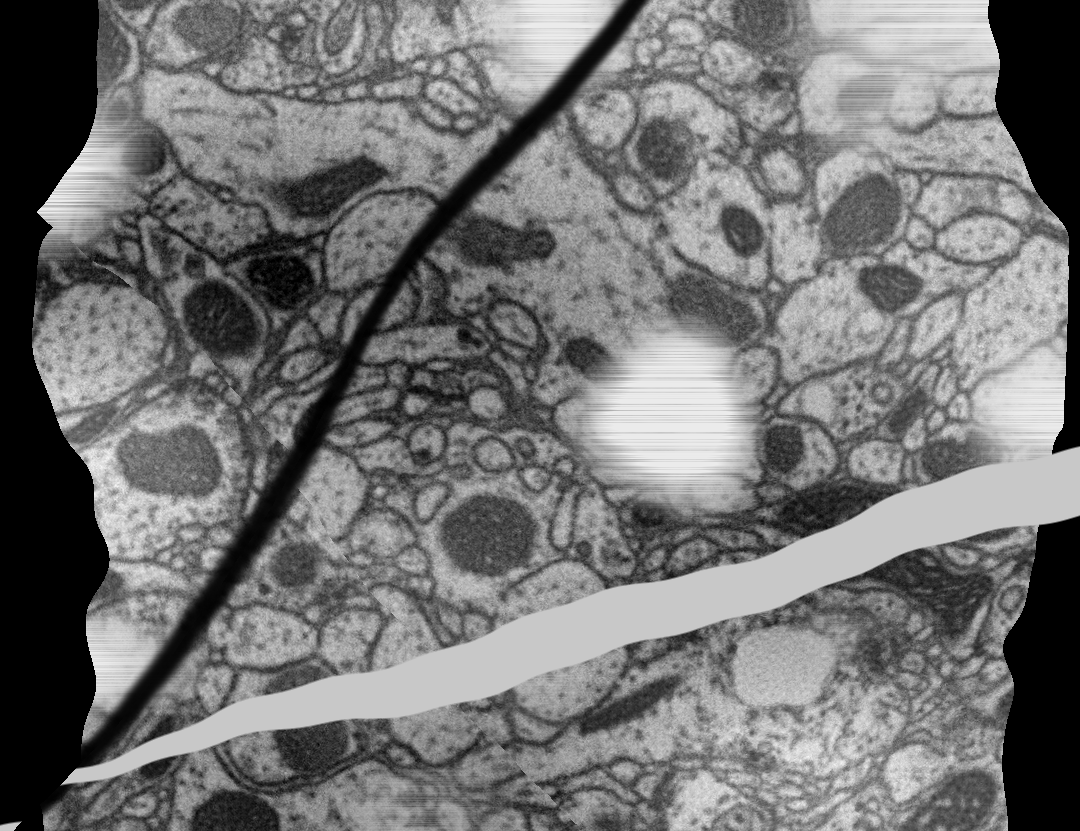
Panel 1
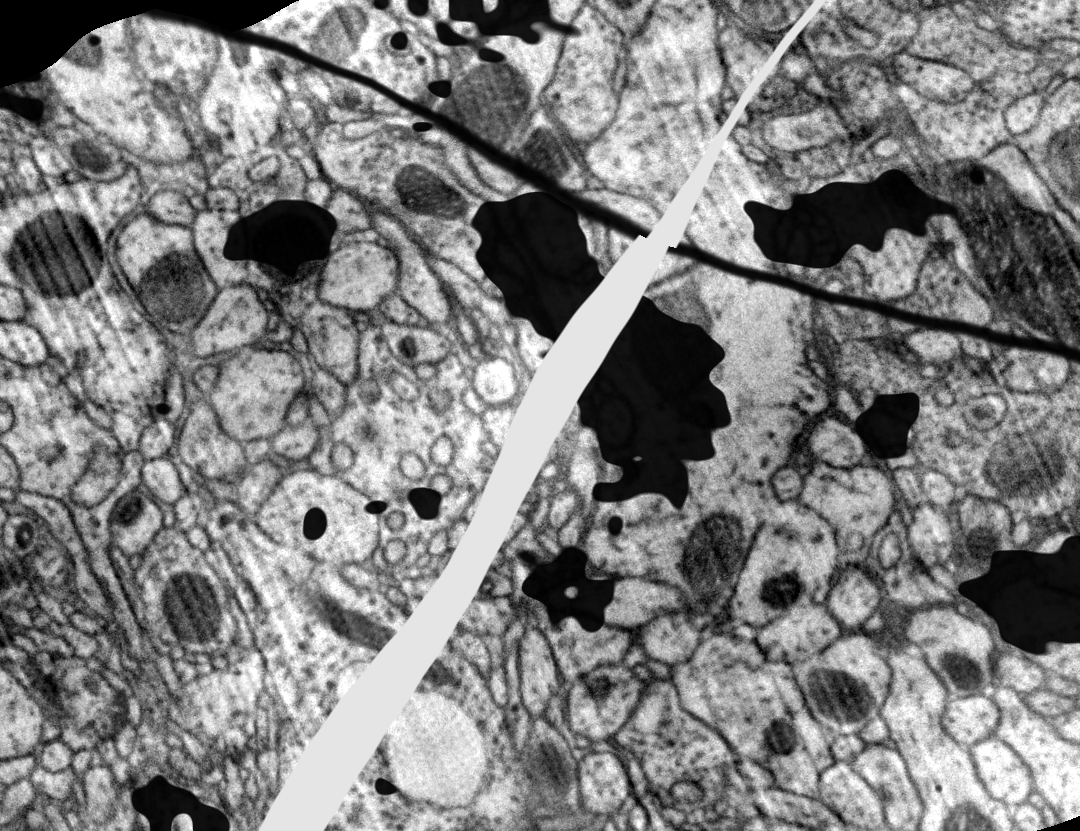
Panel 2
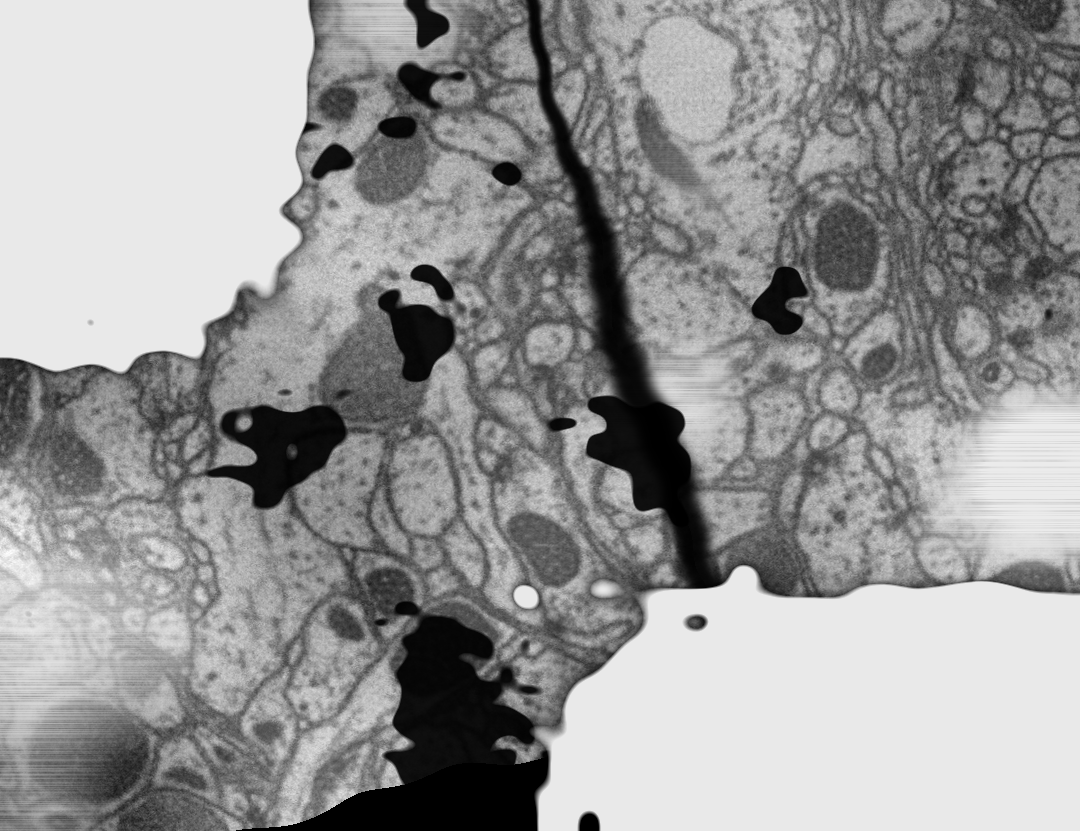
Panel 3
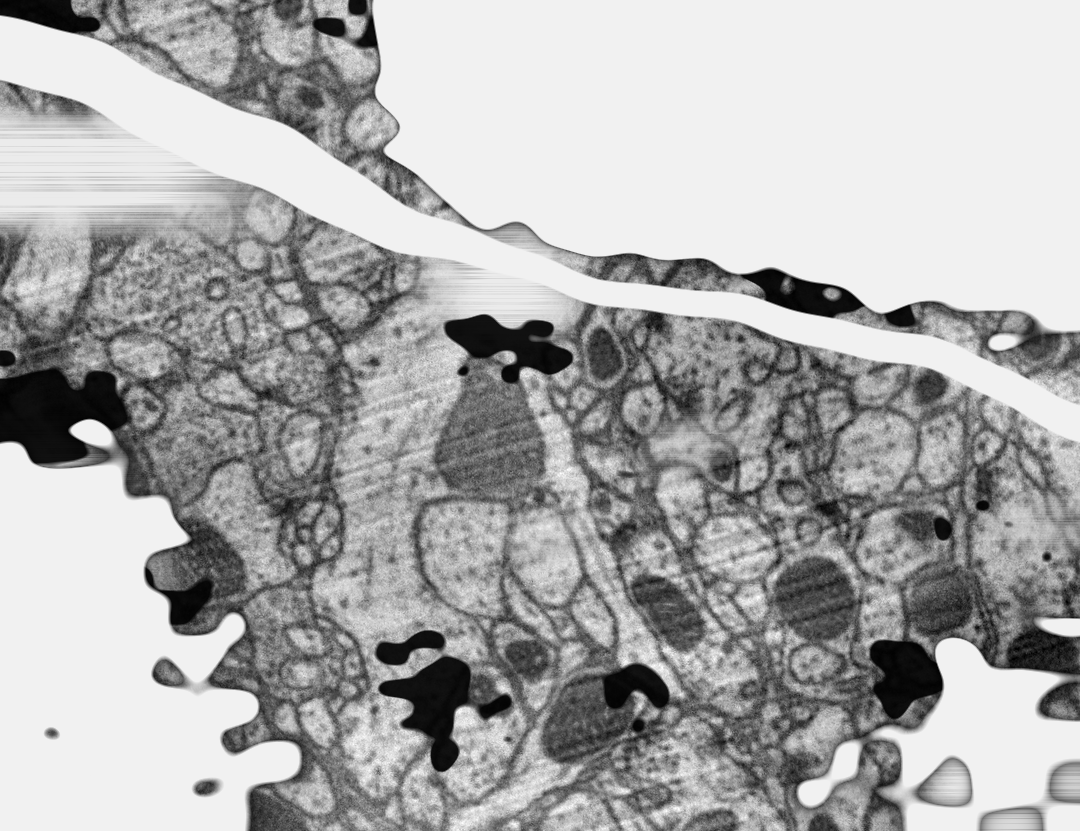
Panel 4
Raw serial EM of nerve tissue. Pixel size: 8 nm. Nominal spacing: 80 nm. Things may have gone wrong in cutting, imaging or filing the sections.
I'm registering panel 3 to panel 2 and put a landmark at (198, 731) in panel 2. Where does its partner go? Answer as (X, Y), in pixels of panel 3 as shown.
(882, 127)

